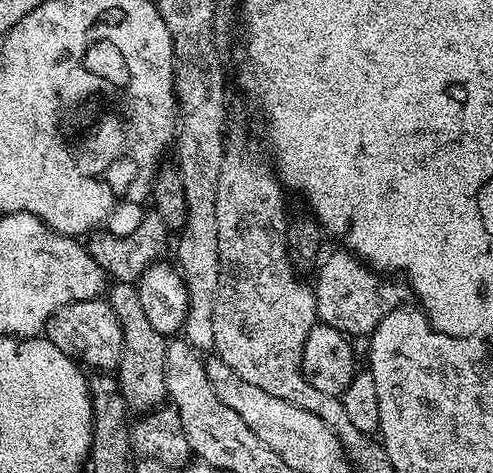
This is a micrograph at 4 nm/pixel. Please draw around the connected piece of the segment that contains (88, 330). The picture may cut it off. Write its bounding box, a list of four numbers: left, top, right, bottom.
[43,298,122,373]

